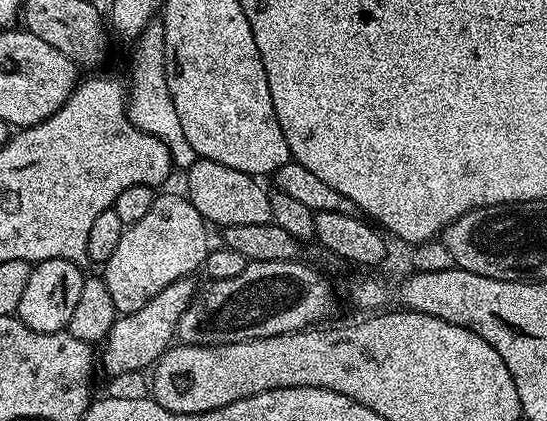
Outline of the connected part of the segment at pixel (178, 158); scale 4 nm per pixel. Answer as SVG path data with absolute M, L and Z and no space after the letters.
M160 21L150 22L133 40L134 52L130 55L130 87L128 83L128 98L126 99L126 116L134 127L139 127L146 135L156 137L168 145L171 164L175 168L189 169L196 158L192 145L188 145L188 136L180 126L180 116L176 114L176 105L172 105L172 93L168 93L168 77L166 76L166 58L164 57L164 25Z

